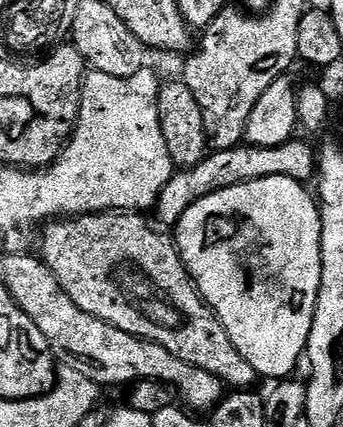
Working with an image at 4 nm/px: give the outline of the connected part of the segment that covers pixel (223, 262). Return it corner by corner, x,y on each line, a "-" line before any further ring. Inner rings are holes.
271,176
270,178
260,178
244,182
231,188
217,190
213,194
207,195
203,200
193,202
187,212
178,220
175,227
175,237
177,246
181,250
181,259
189,268
189,275
197,283
197,291
202,298
212,306
217,317
225,326
225,331
231,336
231,340
237,349
249,363
257,369
258,375
262,379
273,378
272,380
285,380
297,366
297,361
302,361
309,345
311,336
311,324
315,316
317,307
317,297
321,291
321,211
318,203
311,195
305,191
306,187
294,178
287,176

